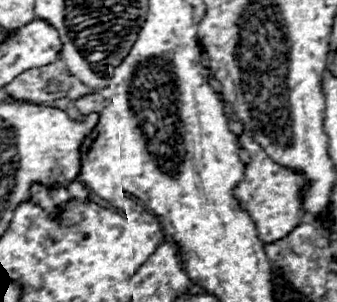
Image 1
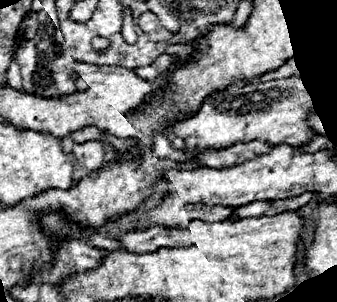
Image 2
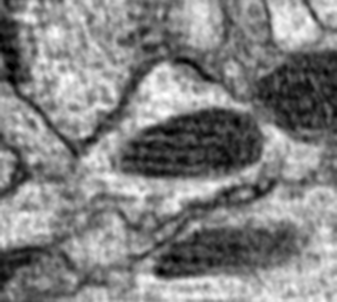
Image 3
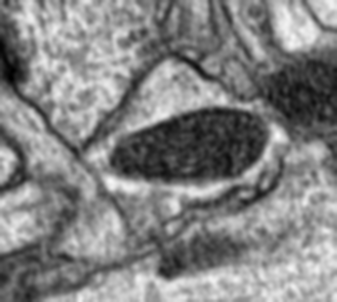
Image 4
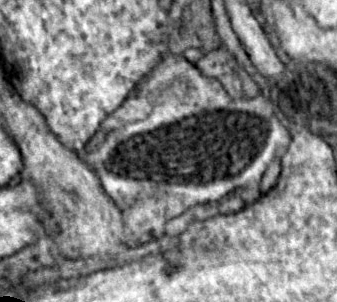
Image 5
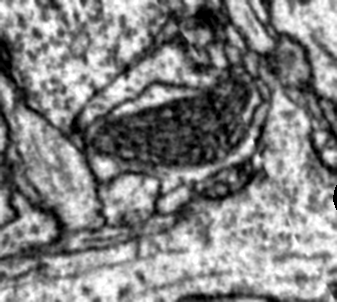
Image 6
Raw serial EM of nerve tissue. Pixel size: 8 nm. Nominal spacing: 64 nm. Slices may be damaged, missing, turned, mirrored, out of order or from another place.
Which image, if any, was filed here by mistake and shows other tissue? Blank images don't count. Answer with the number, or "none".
2

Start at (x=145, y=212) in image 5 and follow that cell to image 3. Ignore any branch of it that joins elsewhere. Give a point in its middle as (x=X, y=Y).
(x=148, y=226)

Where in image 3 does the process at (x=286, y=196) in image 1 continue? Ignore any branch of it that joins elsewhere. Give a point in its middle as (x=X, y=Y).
(x=109, y=242)

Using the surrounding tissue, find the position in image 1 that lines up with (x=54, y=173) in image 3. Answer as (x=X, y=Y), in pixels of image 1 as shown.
(x=194, y=254)

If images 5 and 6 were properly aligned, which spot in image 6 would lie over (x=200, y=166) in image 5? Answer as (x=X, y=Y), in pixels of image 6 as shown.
(x=187, y=148)

